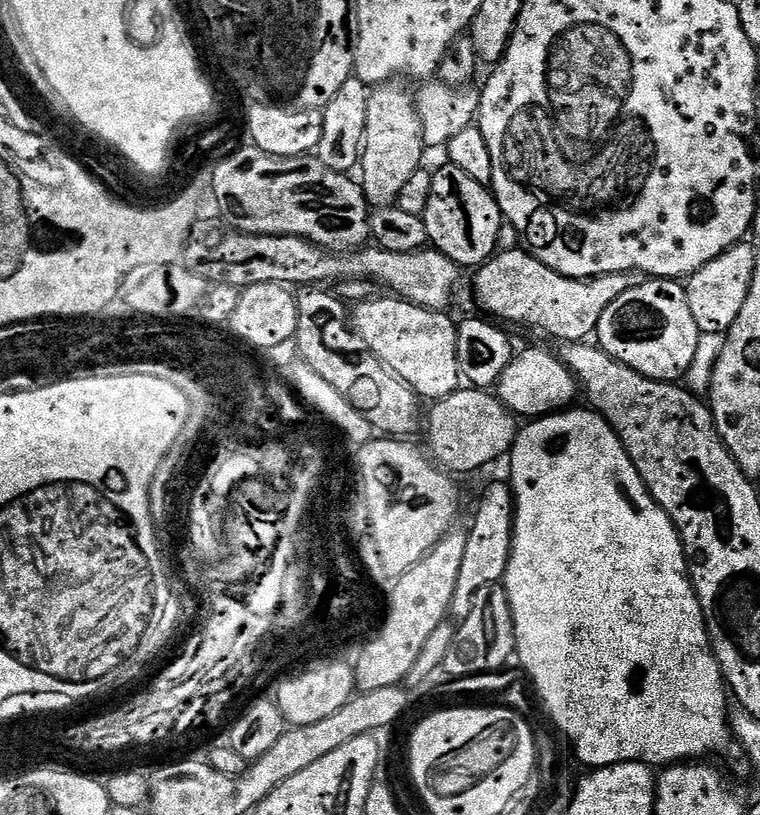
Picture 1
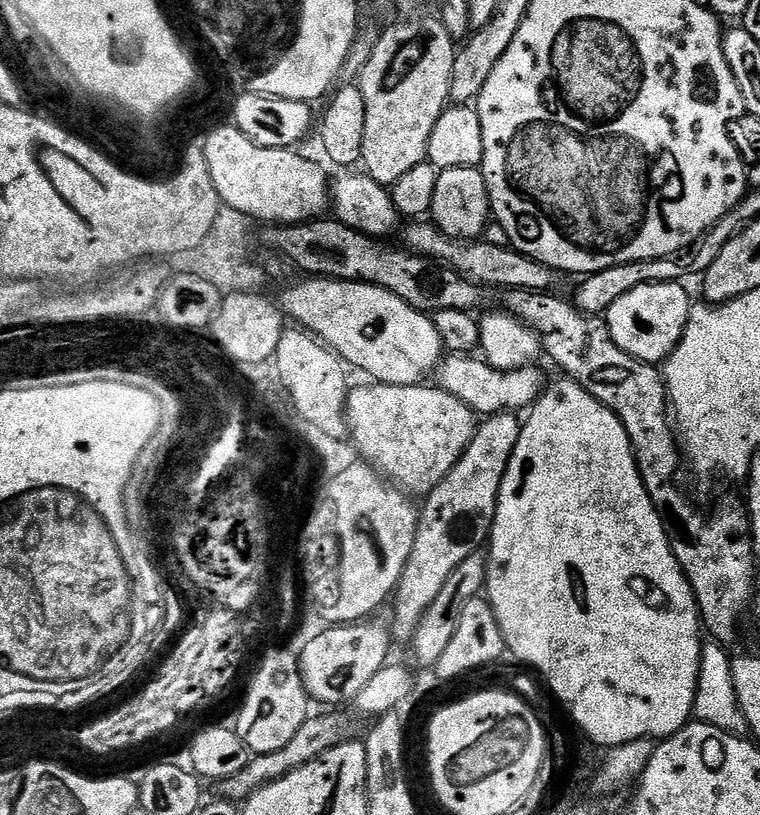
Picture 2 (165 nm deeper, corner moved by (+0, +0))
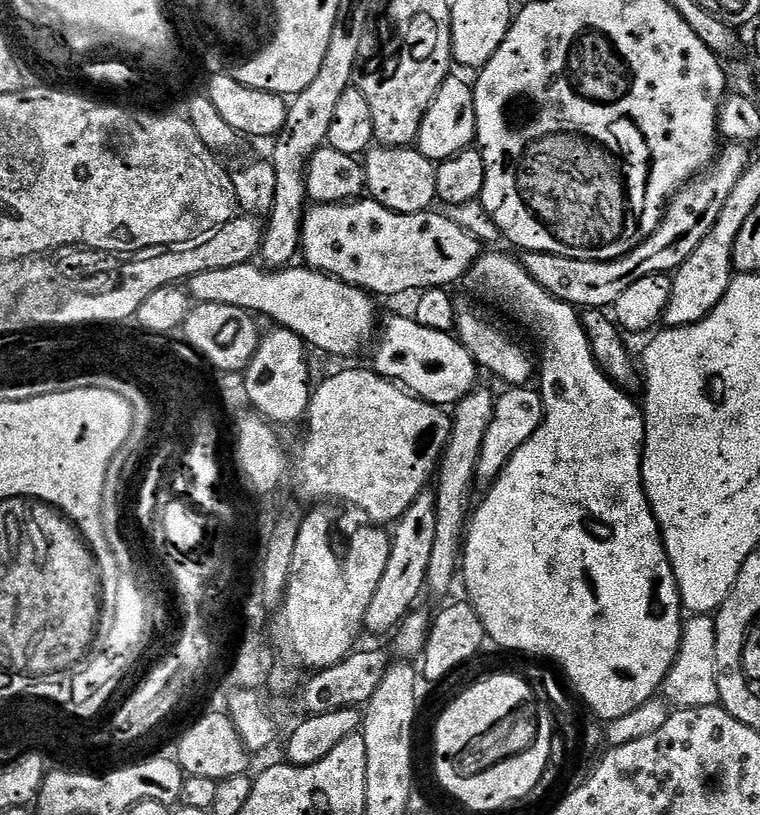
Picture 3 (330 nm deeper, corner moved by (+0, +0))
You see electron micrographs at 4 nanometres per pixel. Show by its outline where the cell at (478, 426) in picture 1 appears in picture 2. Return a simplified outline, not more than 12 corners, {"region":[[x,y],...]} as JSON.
{"region":[[439,386],[348,393],[351,443],[427,496],[462,458],[477,413]]}

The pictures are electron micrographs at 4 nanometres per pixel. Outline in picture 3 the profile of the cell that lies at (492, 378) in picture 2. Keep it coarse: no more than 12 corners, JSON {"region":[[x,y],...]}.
{"region":[[394,317],[375,371],[431,404],[455,406],[478,365],[455,335]]}

